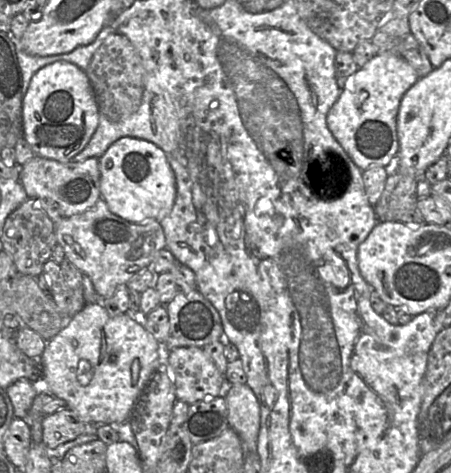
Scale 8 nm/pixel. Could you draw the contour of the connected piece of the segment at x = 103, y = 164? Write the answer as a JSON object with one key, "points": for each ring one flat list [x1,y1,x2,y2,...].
{"points":[[123,137,115,141,107,150,106,152,98,158,99,161,99,172,100,172,100,193,101,193,101,199,103,199,109,211,113,213,114,215,132,222,132,223,141,223,144,221,149,220,156,220,160,222,164,217,166,217,172,210,175,198,176,198,176,181,175,181,175,175,174,172,167,160,167,157,162,149,160,149,155,144,139,139,139,138,133,138,133,137]]}

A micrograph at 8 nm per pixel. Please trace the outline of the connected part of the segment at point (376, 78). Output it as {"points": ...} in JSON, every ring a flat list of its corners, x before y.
{"points":[[376,54,351,75,327,114,327,125,354,164,364,171,374,166,392,166,399,150,397,115,405,92,419,79,413,67,399,54]]}

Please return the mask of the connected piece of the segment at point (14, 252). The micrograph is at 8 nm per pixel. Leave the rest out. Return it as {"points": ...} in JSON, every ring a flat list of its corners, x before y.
{"points":[[28,197,7,217,1,232,1,243,20,274,37,276,43,272,44,264,51,258,53,248,57,244,55,223,38,200]]}

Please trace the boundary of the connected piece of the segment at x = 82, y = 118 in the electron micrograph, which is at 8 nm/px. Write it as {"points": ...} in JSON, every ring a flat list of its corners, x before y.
{"points":[[58,61,41,68,31,78,30,84,26,93,24,94,22,102,23,138,30,144,31,148,37,156,55,160,61,163,73,162,72,159,87,146,90,139,92,138,94,132,96,131,96,128,98,127,99,117,99,107,86,72,73,63]]}

